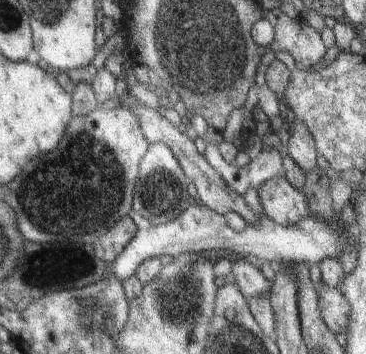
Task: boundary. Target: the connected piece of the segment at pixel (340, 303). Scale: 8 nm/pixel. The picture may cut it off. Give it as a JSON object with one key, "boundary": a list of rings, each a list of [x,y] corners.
{"boundary":[[[324,282],[316,285],[316,295],[318,295],[318,311],[326,327],[334,335],[346,335],[346,325],[348,325],[348,315],[350,315],[350,303],[344,299],[344,295],[339,288],[328,287]]]}

